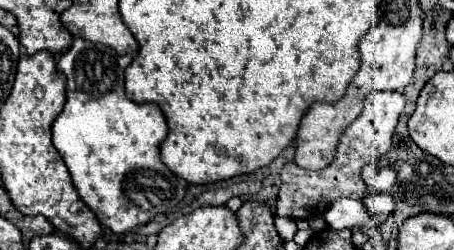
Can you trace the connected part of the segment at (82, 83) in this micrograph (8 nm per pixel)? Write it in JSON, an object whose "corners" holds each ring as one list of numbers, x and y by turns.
{"corners":[[79,37,73,39,71,47,57,61,57,69,67,77,67,103,53,123,53,145,71,173,79,197,113,233,127,233,137,225,149,223,155,215,173,209,185,195,185,183,159,157,159,147,169,133,161,109,153,103,139,105,125,97,123,73,129,63,129,55,121,57,103,43,91,43]]}

